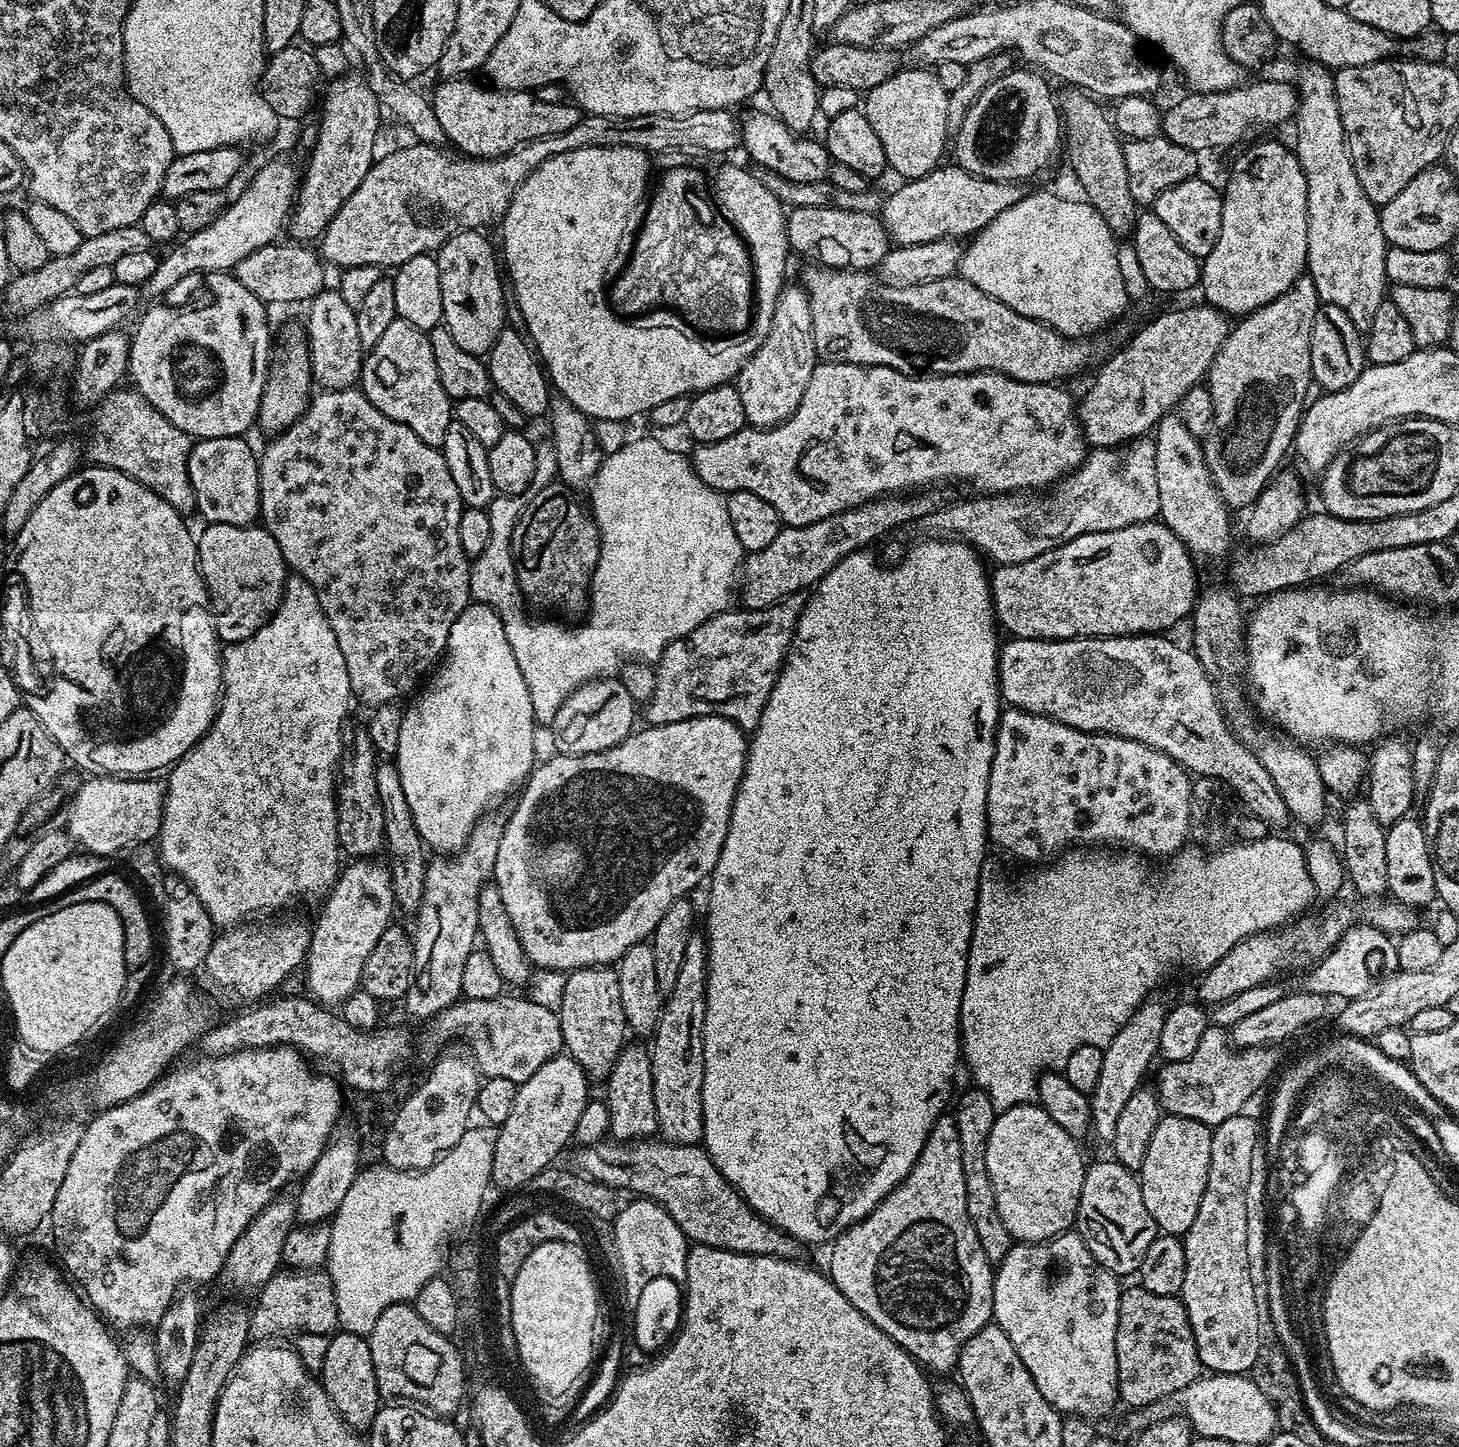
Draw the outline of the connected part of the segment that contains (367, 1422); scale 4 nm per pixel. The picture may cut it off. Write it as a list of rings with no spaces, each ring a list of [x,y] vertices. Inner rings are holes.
[[[337,1331],[326,1346],[324,1364],[320,1368],[318,1376],[330,1402],[336,1407],[336,1413],[351,1428],[371,1429],[376,1413],[382,1407],[382,1397],[378,1390],[374,1362],[370,1358],[370,1346],[367,1339],[353,1332]]]

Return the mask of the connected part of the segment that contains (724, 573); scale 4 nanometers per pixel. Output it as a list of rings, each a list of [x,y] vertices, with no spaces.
[[[629,439],[626,444],[616,452],[609,452],[603,457],[600,468],[596,472],[590,483],[592,490],[592,502],[596,506],[606,506],[606,516],[595,517],[598,527],[600,527],[600,557],[596,563],[596,569],[590,577],[590,599],[586,605],[586,617],[588,621],[580,624],[577,628],[567,628],[564,624],[559,624],[556,620],[531,620],[524,613],[525,605],[522,603],[520,595],[520,583],[516,580],[516,563],[512,561],[512,531],[515,530],[517,522],[520,520],[522,511],[522,500],[519,496],[495,496],[487,506],[488,517],[490,518],[490,542],[486,542],[486,550],[478,554],[470,564],[470,590],[472,600],[478,604],[490,606],[502,618],[502,626],[506,626],[506,638],[510,641],[510,650],[514,650],[514,659],[518,661],[518,670],[522,670],[522,678],[526,678],[526,686],[530,690],[530,702],[536,711],[536,719],[541,725],[551,725],[552,719],[558,714],[562,702],[570,698],[578,686],[582,686],[588,680],[599,680],[601,676],[616,676],[624,667],[626,662],[643,658],[648,662],[655,662],[666,650],[670,642],[690,634],[702,622],[714,618],[719,612],[727,612],[733,607],[734,589],[738,584],[738,573],[746,559],[744,548],[738,542],[738,534],[734,534],[734,526],[730,526],[730,514],[728,513],[727,499],[721,493],[715,492],[702,478],[698,476],[692,468],[692,461],[687,455],[675,452],[672,448],[667,448],[660,440],[634,440]]]

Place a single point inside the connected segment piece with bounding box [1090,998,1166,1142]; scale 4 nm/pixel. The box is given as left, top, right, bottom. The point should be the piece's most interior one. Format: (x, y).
(1128, 1055)

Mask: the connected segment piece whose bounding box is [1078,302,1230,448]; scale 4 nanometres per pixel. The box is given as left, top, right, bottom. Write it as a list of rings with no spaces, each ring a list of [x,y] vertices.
[[[1197,302],[1192,304],[1189,308],[1176,308],[1173,312],[1164,312],[1161,316],[1156,316],[1149,322],[1145,328],[1140,328],[1132,336],[1132,341],[1129,342],[1125,348],[1120,348],[1104,365],[1100,368],[1100,373],[1096,376],[1096,381],[1092,384],[1092,389],[1085,394],[1084,397],[1079,397],[1078,400],[1078,415],[1080,418],[1080,428],[1084,432],[1084,439],[1092,448],[1114,448],[1122,444],[1127,444],[1130,440],[1137,438],[1144,438],[1155,429],[1156,425],[1160,423],[1163,416],[1169,415],[1179,405],[1182,394],[1186,390],[1190,390],[1195,384],[1201,383],[1207,377],[1210,366],[1214,362],[1214,358],[1218,354],[1218,350],[1222,346],[1222,342],[1226,342],[1228,333],[1230,331],[1230,320],[1225,313],[1213,308],[1211,304]]]

